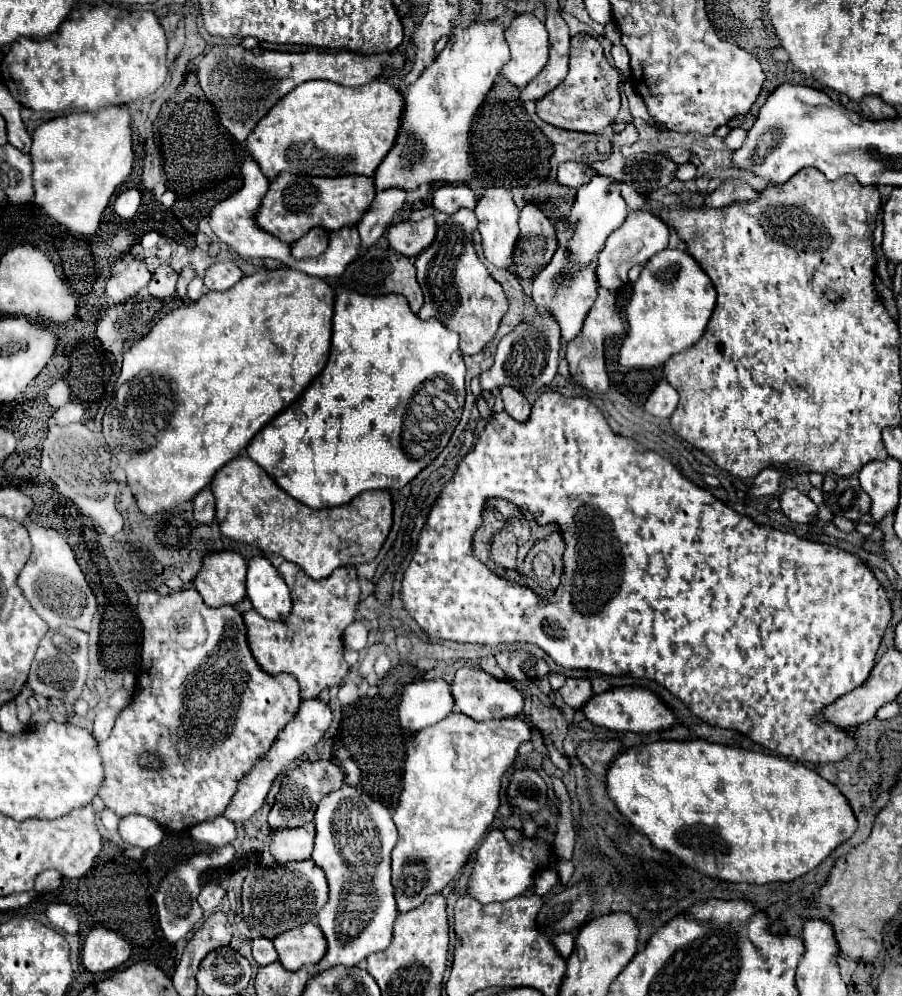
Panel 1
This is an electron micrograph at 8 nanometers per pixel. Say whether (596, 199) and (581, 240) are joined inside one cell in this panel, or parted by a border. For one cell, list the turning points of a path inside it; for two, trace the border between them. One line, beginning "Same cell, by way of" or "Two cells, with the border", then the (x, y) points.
Same cell, by way of (590, 220)

